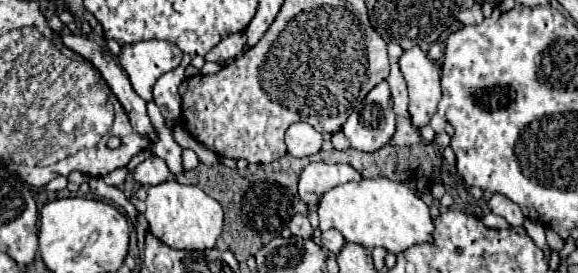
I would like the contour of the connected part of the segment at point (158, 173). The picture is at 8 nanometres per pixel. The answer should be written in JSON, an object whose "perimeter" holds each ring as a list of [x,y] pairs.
{"perimeter":[[[151,156],[133,170],[133,178],[143,186],[155,186],[171,180],[171,172],[167,162],[163,162],[163,158]]]}

